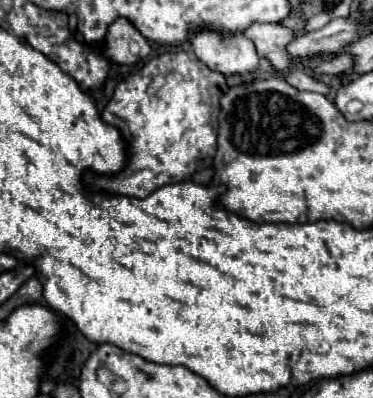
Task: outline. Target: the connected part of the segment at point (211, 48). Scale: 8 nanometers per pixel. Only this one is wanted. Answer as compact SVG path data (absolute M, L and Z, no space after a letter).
M197 30L189 38L197 58L215 72L249 74L259 68L255 44L241 34L215 34L213 30Z

